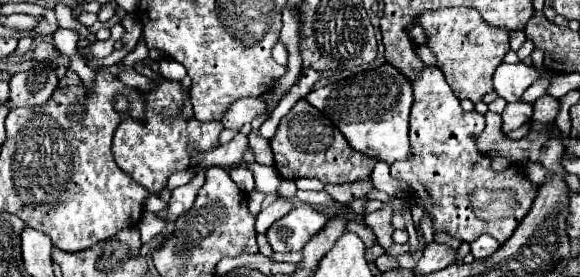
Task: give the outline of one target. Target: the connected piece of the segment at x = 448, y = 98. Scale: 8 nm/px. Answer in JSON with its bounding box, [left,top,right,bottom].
[390,67,538,245]

